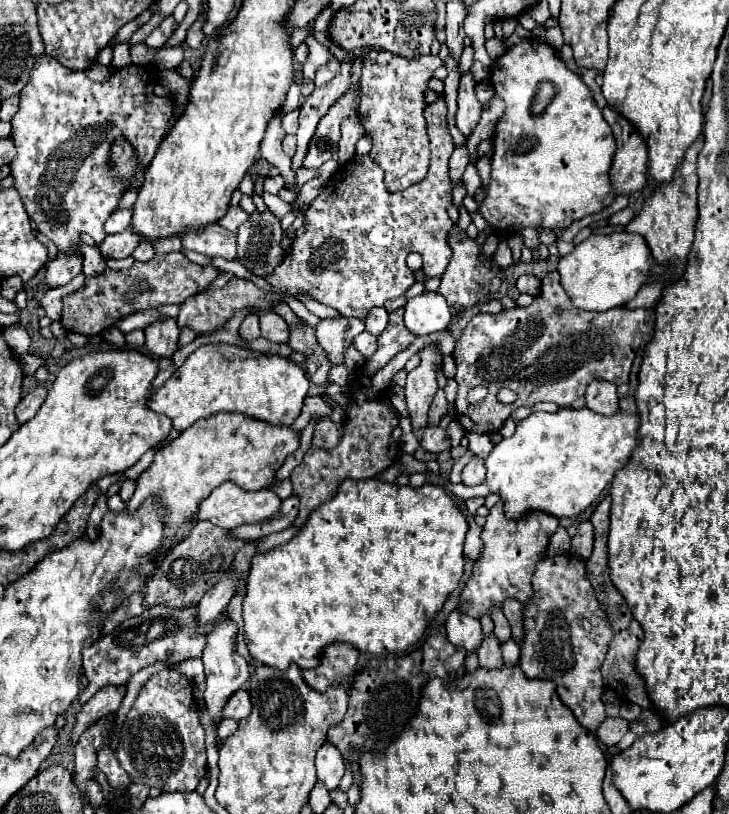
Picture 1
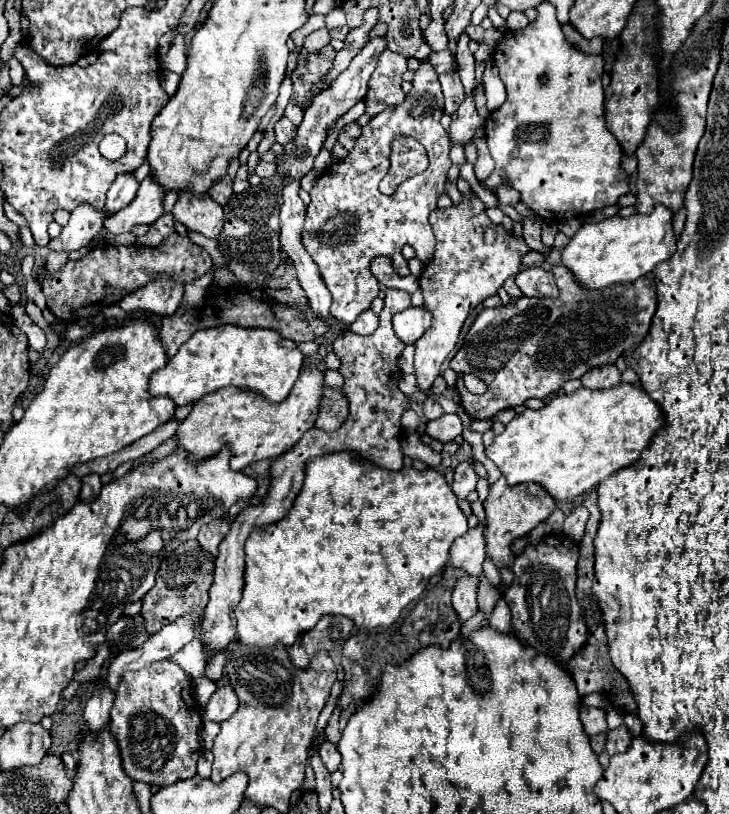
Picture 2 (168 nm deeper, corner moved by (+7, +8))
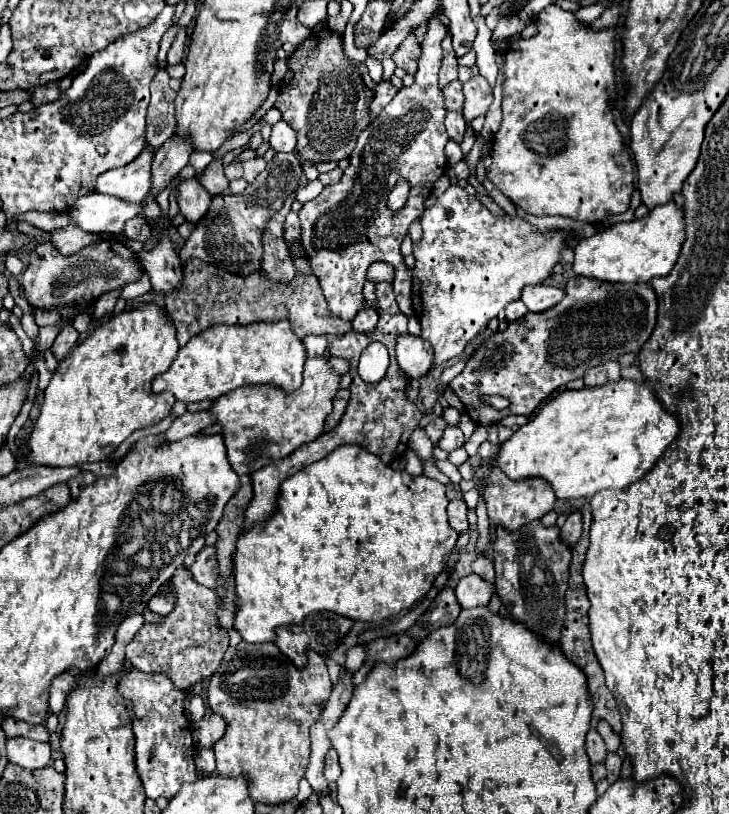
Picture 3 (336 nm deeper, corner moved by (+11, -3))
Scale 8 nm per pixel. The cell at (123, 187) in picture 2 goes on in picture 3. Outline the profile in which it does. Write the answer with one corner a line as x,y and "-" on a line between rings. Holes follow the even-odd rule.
146,148
132,164
104,172
100,180
96,180
96,188
98,192
116,196
124,202
140,202
150,188
150,164
152,152

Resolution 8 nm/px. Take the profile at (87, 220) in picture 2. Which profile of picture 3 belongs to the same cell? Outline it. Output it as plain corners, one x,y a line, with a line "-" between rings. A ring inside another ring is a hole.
88,194
76,200
70,208
70,216
74,224
90,234
120,234
126,220
140,212
140,204
124,204
124,200
116,200
114,196
104,194

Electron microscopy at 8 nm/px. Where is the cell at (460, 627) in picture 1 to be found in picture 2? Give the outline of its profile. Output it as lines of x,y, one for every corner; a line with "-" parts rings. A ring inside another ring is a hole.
464,575
456,581
452,591
452,605
460,621
470,619
478,611
478,579
474,575

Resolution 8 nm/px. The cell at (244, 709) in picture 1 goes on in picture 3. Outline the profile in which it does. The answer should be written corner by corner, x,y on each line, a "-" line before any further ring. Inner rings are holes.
208,712
202,720
194,722
192,726
192,734
196,736
196,746
200,748
210,748
226,730
226,720
216,714
216,712

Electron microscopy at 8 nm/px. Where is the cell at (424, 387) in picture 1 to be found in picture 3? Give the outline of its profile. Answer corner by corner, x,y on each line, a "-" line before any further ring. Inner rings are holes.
458,184
450,186
432,208
426,208
422,230
424,236
414,248
416,266
412,270
412,304
422,324
422,338
434,348
432,368
440,368
448,360
460,356
466,344
486,328
490,318
496,318
508,302
520,298
524,286
546,280
554,264
560,262
560,250
570,236
564,230
540,232
520,216
506,214
504,218
496,218
476,196
466,194

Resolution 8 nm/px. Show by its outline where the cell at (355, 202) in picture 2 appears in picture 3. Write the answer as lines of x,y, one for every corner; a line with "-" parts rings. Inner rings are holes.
436,10
428,20
428,32
422,42
422,54
418,58
418,72
412,86
402,88
394,100
380,112
376,120
368,124
358,136
358,144
350,156
350,164
344,170
340,182
326,186
322,194
302,206
298,212
302,224
302,244
318,278
328,310
332,316
352,322
364,308
362,286
366,282
366,270
372,262
392,262
396,270
394,294
397,304
406,314
412,314
412,274
404,266
400,244
408,234
412,222
424,214
424,200
430,196
434,182
448,168
444,146
448,134
444,128
444,96
438,86
438,70
442,62
440,42
448,28
440,20
442,10
-
412,172
420,172
420,182
410,188
408,202
398,212
386,208
386,198
400,176
412,178

